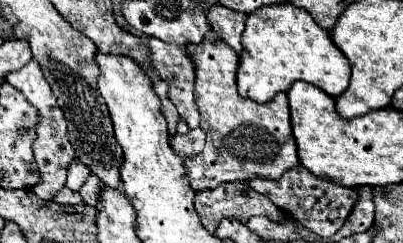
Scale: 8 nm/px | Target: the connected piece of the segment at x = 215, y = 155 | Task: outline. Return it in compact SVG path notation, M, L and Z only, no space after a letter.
M209 31L199 45L187 45L189 55L193 57L197 79L195 79L195 103L201 113L201 129L207 133L207 145L203 153L187 157L185 159L185 177L193 191L205 191L213 189L227 181L245 181L253 177L261 179L279 179L285 171L299 167L299 155L297 155L297 143L291 129L291 113L289 113L289 97L287 93L277 93L273 101L269 103L255 103L251 99L245 99L237 93L237 69L239 69L239 55L225 45L217 37L217 33Z

